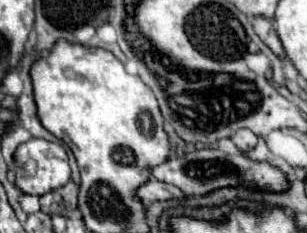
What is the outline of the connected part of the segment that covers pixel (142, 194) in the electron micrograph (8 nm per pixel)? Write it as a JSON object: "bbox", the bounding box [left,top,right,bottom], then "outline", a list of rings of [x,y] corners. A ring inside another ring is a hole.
{"bbox":[138,177,184,205],"outline":[[[152,177],[146,185],[142,185],[142,187],[138,189],[138,197],[140,197],[146,205],[150,205],[150,203],[154,203],[154,201],[170,201],[170,199],[182,201],[182,199],[184,199],[184,193],[182,193],[180,189],[176,189],[174,185],[156,181],[156,179]]]}

